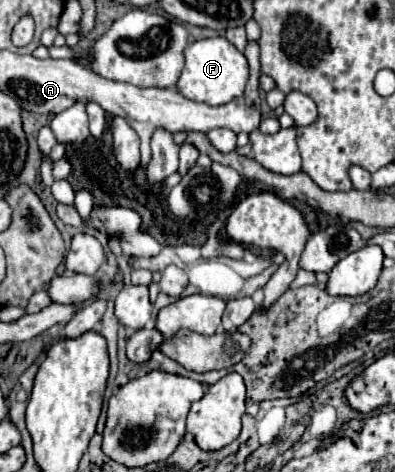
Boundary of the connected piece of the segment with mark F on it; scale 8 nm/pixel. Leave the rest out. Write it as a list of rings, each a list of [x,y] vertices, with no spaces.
[[[211,37],[187,45],[185,67],[181,71],[177,87],[181,95],[191,101],[203,101],[207,105],[223,105],[243,95],[247,79],[249,79],[249,63],[245,55],[225,37]]]

